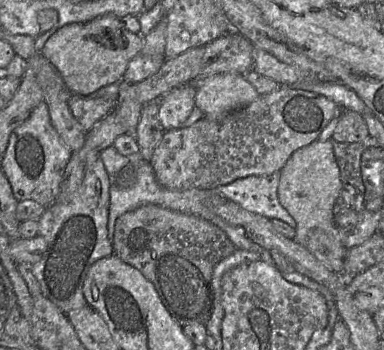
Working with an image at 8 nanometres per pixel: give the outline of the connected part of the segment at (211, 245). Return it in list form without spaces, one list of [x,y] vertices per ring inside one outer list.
[[[147,204],[118,217],[113,237],[114,254],[138,269],[154,285],[161,301],[182,327],[192,323],[206,324],[213,312],[212,274],[214,267],[232,255],[237,247],[226,233],[210,221],[196,215],[185,214]]]

